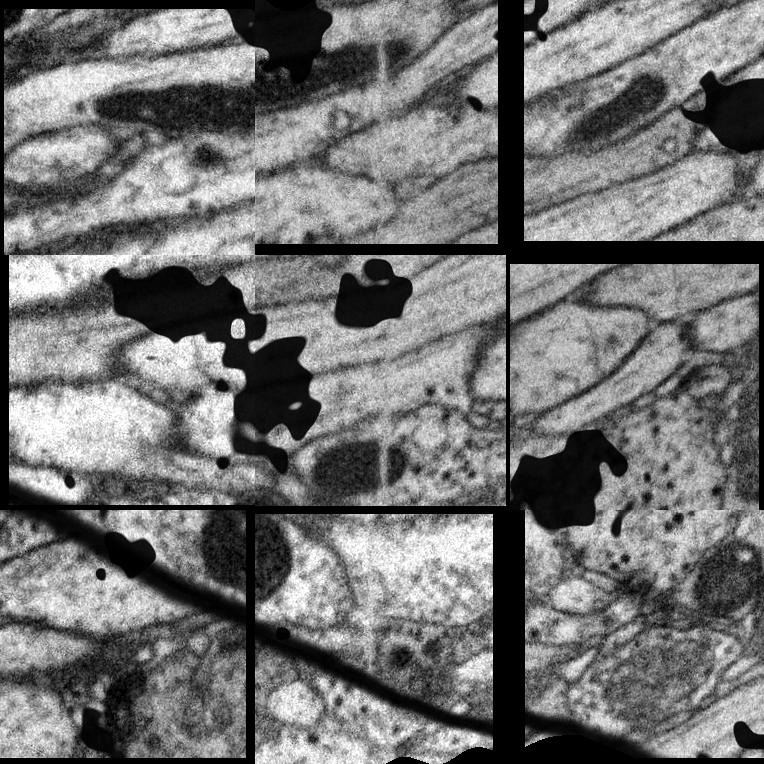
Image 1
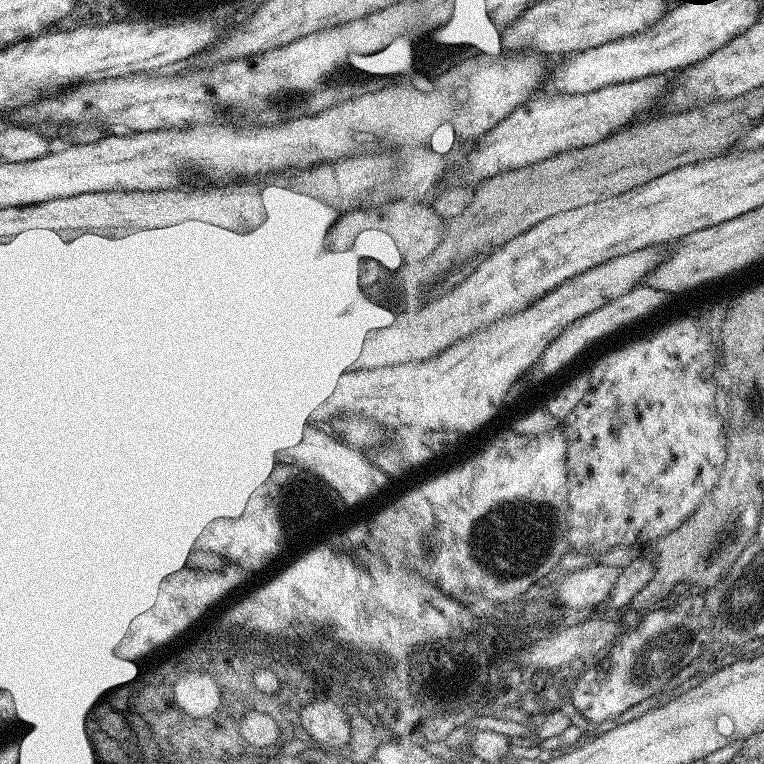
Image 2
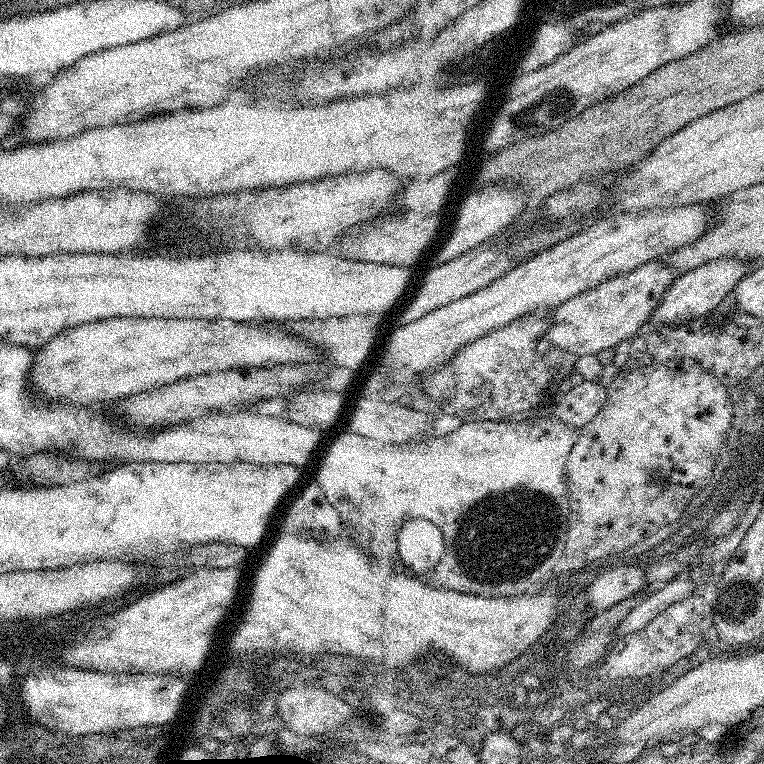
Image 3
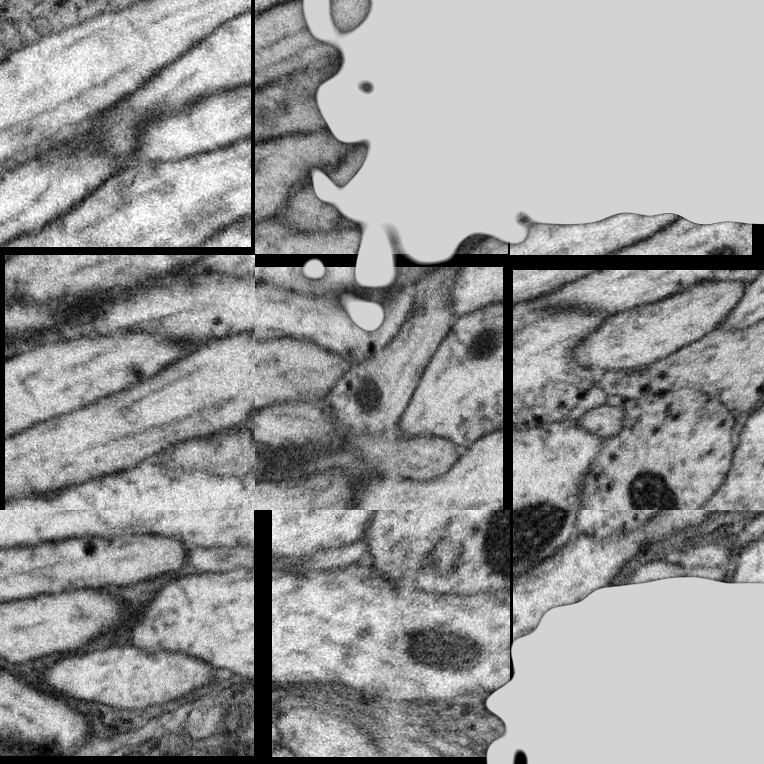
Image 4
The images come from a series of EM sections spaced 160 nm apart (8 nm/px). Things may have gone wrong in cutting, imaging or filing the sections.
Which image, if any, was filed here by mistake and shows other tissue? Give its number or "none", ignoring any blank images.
none

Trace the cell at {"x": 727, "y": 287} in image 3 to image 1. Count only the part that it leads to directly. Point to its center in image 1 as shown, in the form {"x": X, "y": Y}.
{"x": 668, "y": 348}

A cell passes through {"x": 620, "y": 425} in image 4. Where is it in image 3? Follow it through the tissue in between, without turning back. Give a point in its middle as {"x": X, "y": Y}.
{"x": 582, "y": 402}

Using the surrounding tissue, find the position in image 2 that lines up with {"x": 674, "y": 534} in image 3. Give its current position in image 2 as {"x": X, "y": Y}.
{"x": 684, "y": 519}

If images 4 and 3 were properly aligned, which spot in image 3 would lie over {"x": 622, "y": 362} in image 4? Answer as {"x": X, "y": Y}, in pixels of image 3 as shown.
{"x": 607, "y": 338}

